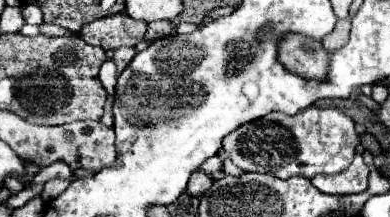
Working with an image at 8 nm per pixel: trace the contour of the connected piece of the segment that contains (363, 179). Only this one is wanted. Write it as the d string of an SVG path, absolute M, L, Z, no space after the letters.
M356 153L347 171L341 171L339 175L333 175L333 177L313 177L311 183L323 193L339 193L339 195L363 193L367 189L369 173L371 173L369 165L363 161L360 153Z

